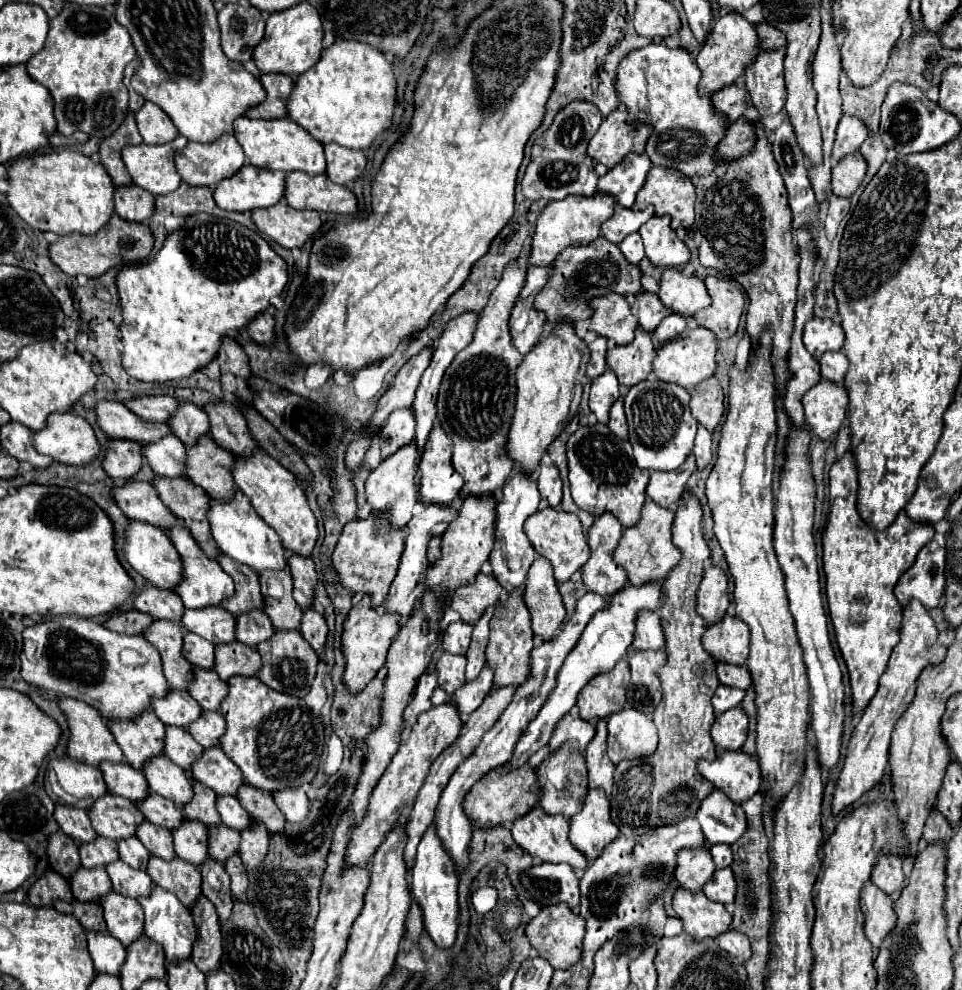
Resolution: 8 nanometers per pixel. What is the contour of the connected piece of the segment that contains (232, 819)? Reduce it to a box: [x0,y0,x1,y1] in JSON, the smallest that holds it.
[215,795,251,831]

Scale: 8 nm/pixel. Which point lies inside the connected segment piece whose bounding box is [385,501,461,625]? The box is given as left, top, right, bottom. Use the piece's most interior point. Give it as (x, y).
(405, 591)

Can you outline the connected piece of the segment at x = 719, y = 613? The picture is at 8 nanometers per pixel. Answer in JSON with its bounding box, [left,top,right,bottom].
[697,565,729,623]

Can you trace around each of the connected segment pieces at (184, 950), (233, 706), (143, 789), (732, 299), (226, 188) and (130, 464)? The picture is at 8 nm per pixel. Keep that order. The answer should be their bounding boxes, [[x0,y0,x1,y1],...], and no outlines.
[[137,885,197,961],[219,675,325,793],[99,761,149,801],[693,277,745,341],[213,165,285,211],[103,439,143,481]]

